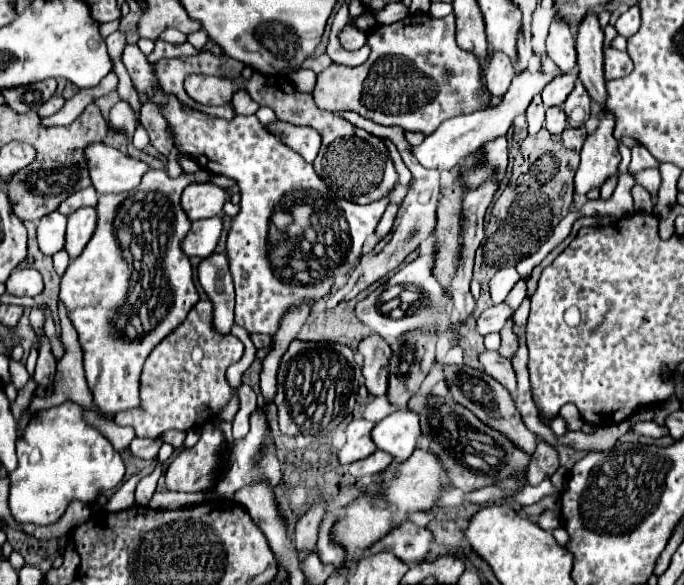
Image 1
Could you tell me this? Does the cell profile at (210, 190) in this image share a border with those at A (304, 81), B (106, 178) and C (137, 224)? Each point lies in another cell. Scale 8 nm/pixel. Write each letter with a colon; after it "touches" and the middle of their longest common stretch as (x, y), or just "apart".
A: apart
B: apart
C: touches (181, 194)

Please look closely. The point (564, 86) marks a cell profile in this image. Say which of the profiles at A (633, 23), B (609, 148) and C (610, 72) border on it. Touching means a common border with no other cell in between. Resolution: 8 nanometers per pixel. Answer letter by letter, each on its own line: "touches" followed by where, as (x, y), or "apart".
A: apart
B: apart
C: apart

